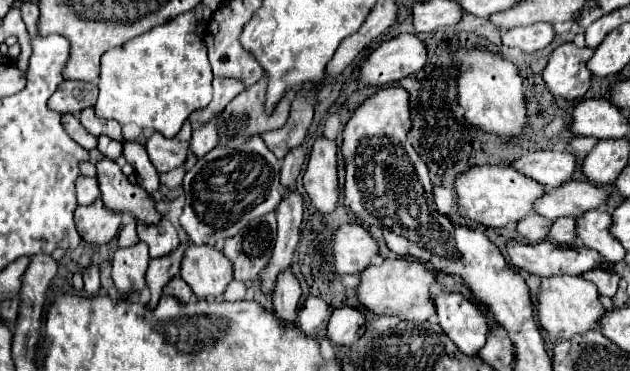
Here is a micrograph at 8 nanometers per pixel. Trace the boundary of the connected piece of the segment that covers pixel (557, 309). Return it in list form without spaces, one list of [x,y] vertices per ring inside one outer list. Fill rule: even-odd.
[[[552,275],[548,279],[548,289],[540,287],[538,303],[536,303],[536,317],[540,327],[548,333],[552,341],[570,339],[576,333],[586,333],[596,327],[596,321],[604,315],[604,307],[598,301],[598,289],[594,283],[574,277],[574,275]]]

